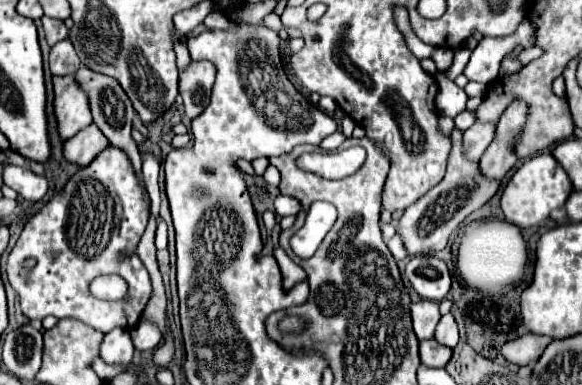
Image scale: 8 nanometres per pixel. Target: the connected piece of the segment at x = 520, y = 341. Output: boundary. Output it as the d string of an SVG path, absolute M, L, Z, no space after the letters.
M523 335L517 337L509 343L503 345L501 353L509 363L517 363L517 365L529 365L533 361L539 359L539 355L543 355L545 347L551 343L553 339L547 339L545 335Z

